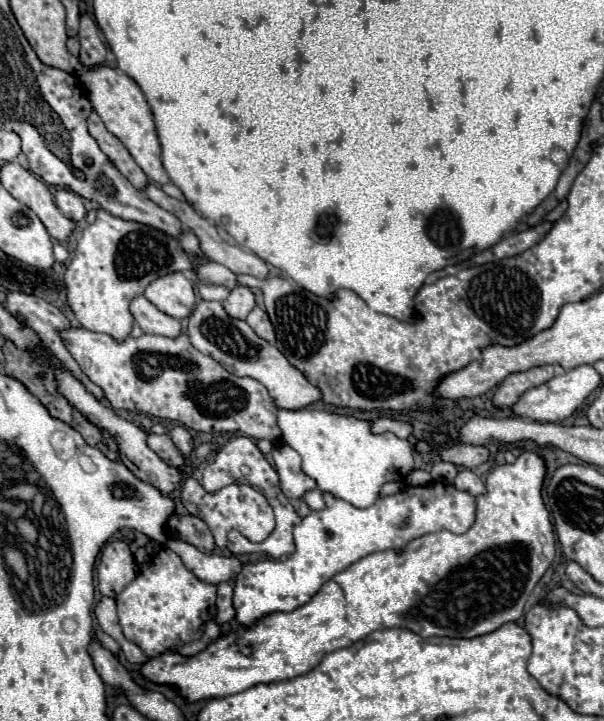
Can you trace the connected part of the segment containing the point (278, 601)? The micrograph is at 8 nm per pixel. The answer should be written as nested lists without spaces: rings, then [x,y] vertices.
[[[432,481],[424,487],[412,485],[396,495],[380,497],[366,509],[336,499],[332,493],[324,493],[324,501],[326,507],[322,511],[312,511],[294,527],[296,551],[290,557],[278,561],[266,559],[242,567],[234,581],[234,609],[240,625],[252,625],[276,611],[294,611],[302,607],[328,579],[370,553],[388,549],[400,551],[412,539],[444,529],[464,533],[476,521],[476,497],[456,489],[452,483],[440,481]]]

